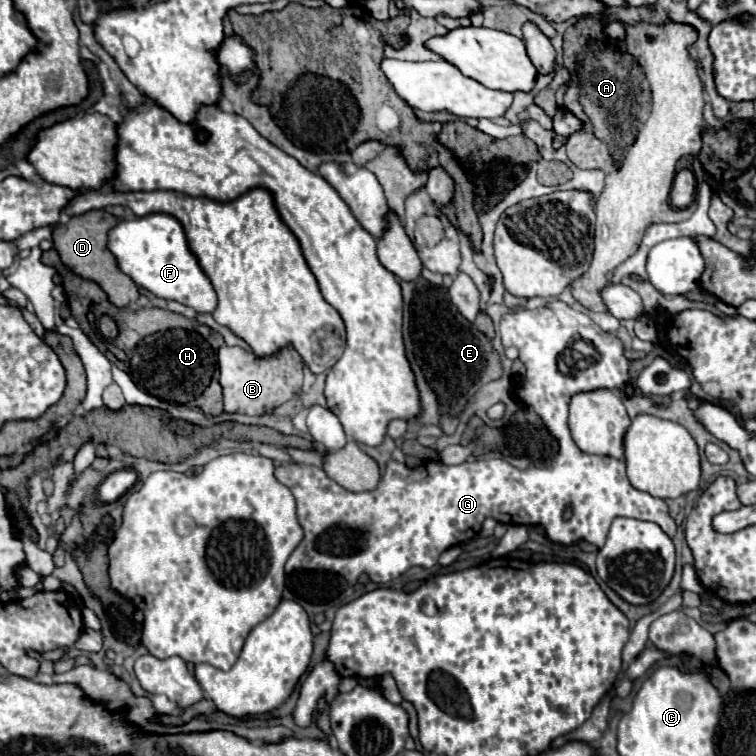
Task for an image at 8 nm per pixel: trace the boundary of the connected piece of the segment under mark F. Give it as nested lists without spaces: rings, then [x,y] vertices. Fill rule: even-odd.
[[[156,213],[142,219],[120,221],[108,233],[108,249],[116,255],[122,273],[130,275],[138,287],[148,289],[156,297],[180,301],[198,313],[214,313],[218,307],[216,291],[188,249],[184,229],[174,217]]]

